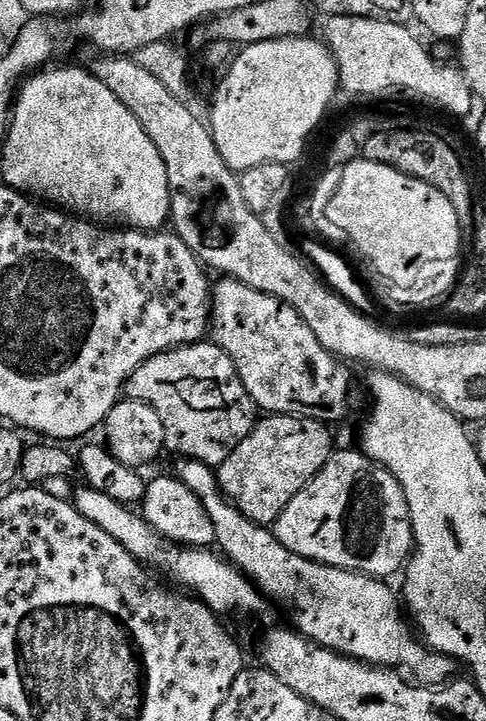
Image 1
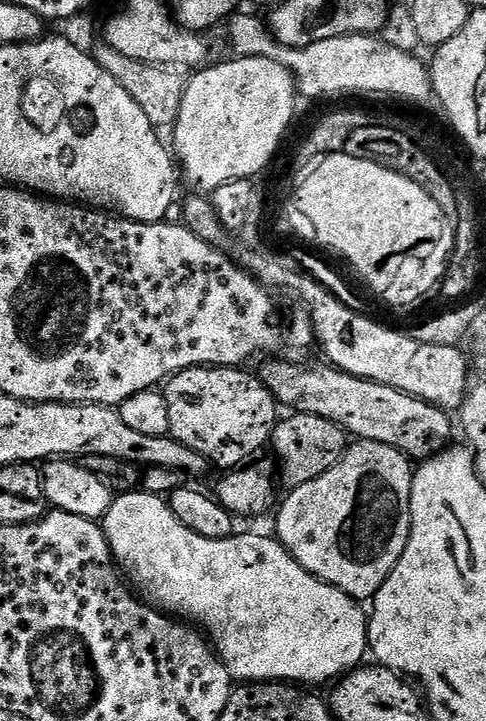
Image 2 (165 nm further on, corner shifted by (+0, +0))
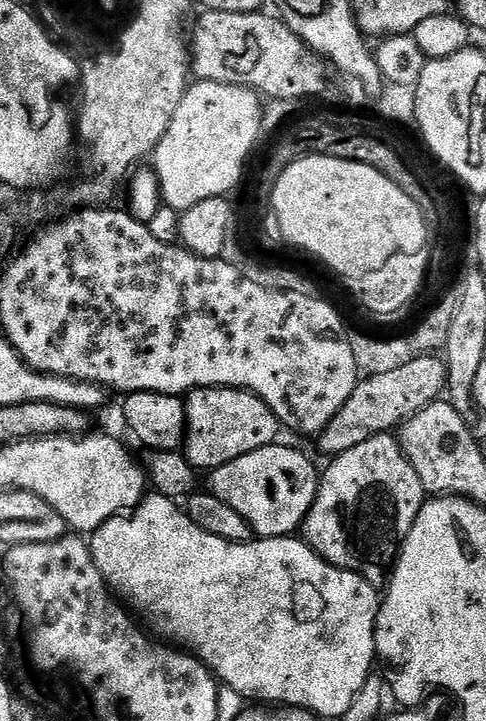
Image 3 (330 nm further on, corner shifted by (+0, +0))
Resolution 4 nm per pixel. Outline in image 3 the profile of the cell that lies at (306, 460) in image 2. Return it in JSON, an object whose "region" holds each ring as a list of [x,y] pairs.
{"region":[[[436,354],[407,360],[405,364],[391,368],[387,374],[363,377],[357,383],[354,394],[346,398],[346,406],[342,406],[342,410],[338,410],[338,414],[320,432],[318,443],[321,450],[328,458],[335,458],[346,450],[354,450],[354,446],[362,446],[362,442],[370,438],[399,429],[414,414],[441,399],[445,395],[447,382],[448,367]]]}

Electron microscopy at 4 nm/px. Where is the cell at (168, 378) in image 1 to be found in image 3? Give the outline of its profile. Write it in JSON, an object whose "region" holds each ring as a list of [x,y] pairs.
{"region":[[[196,388],[187,393],[184,409],[188,435],[184,438],[182,452],[197,470],[211,470],[226,462],[234,462],[234,458],[242,458],[242,454],[250,454],[250,450],[273,443],[277,439],[276,431],[282,428],[270,406],[266,406],[266,402],[262,402],[255,392],[245,392],[242,388]]]}

